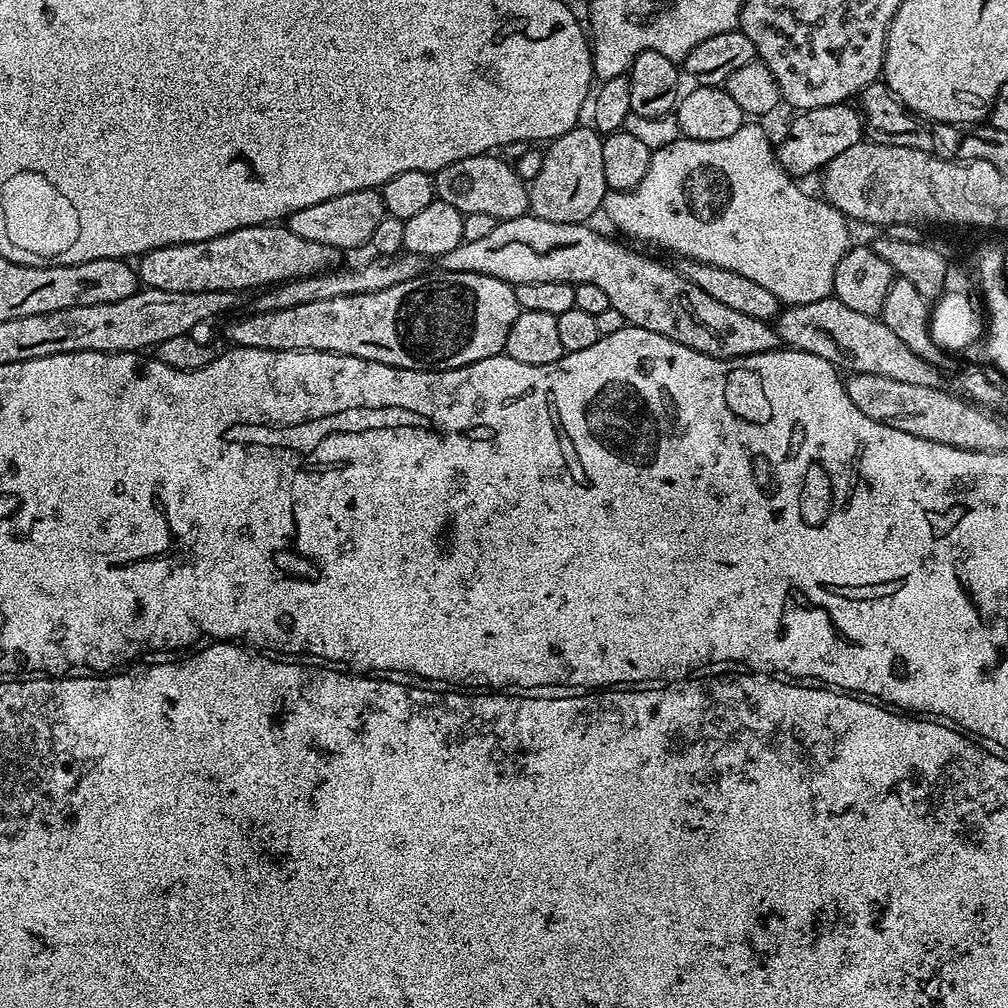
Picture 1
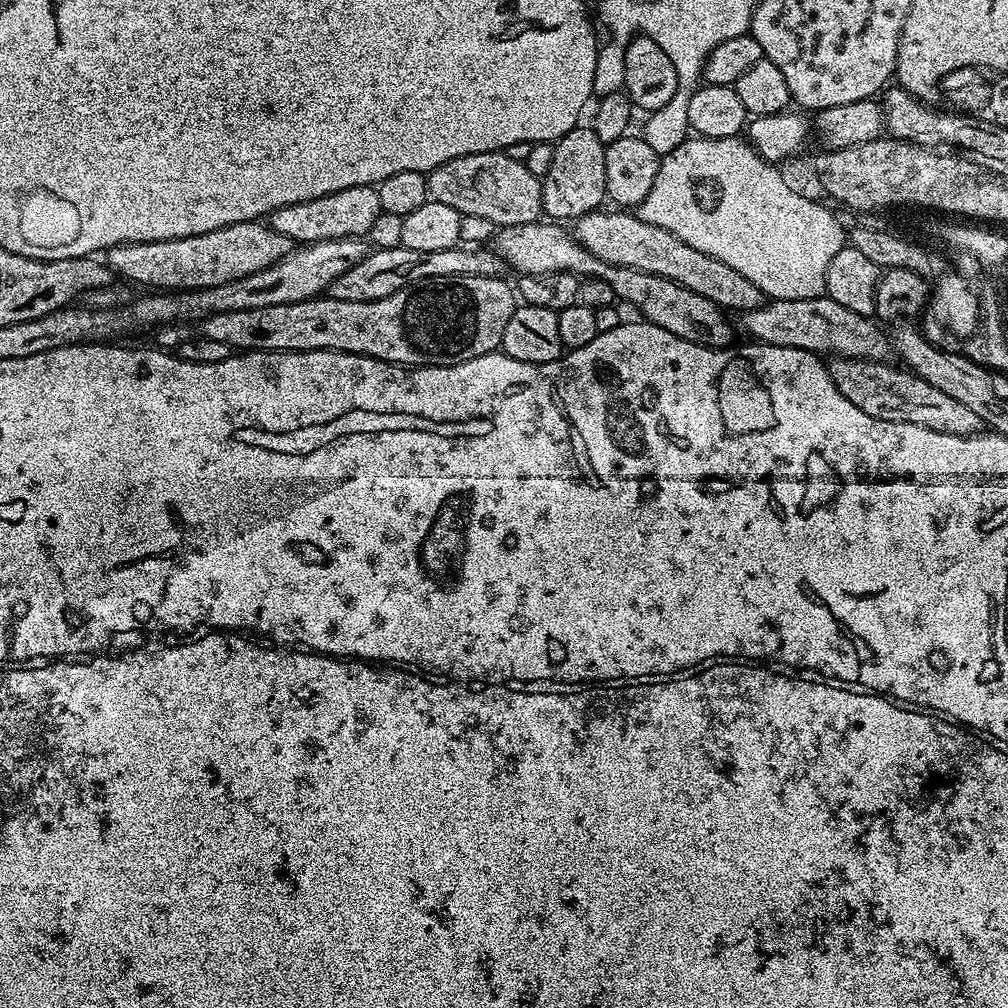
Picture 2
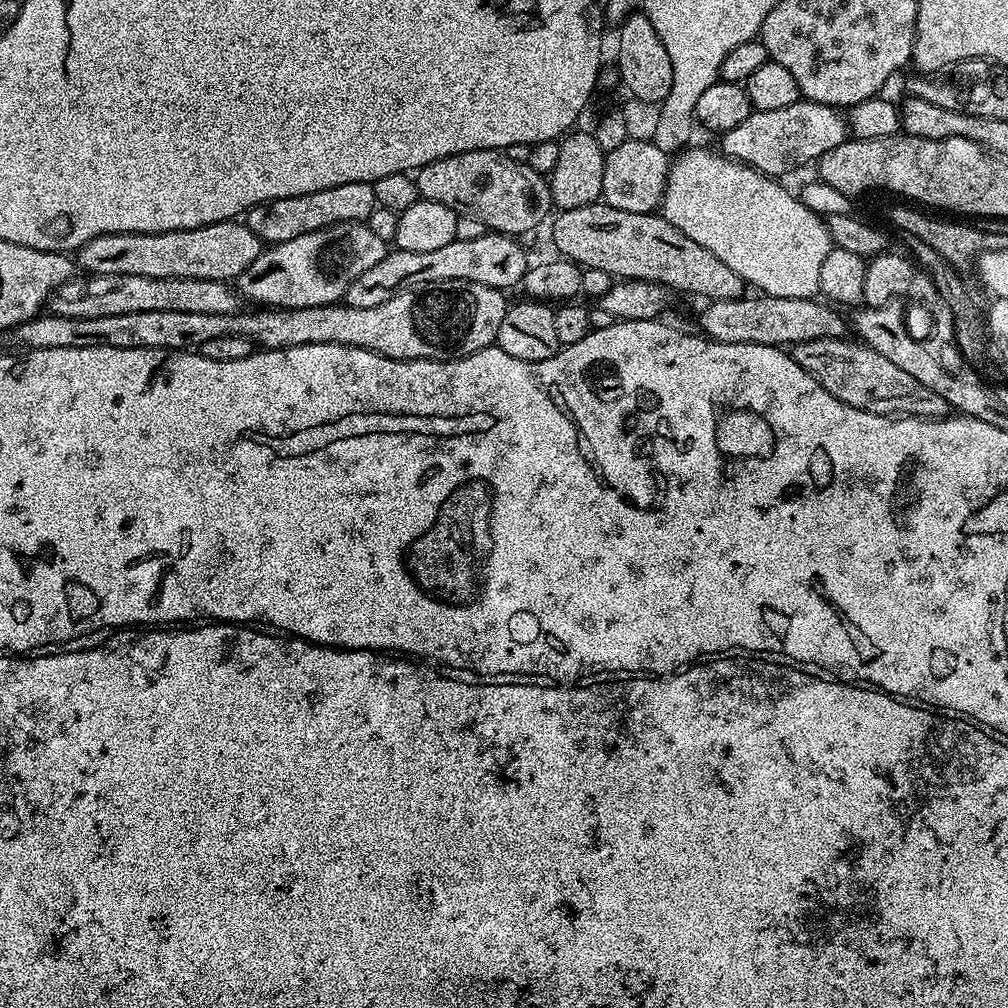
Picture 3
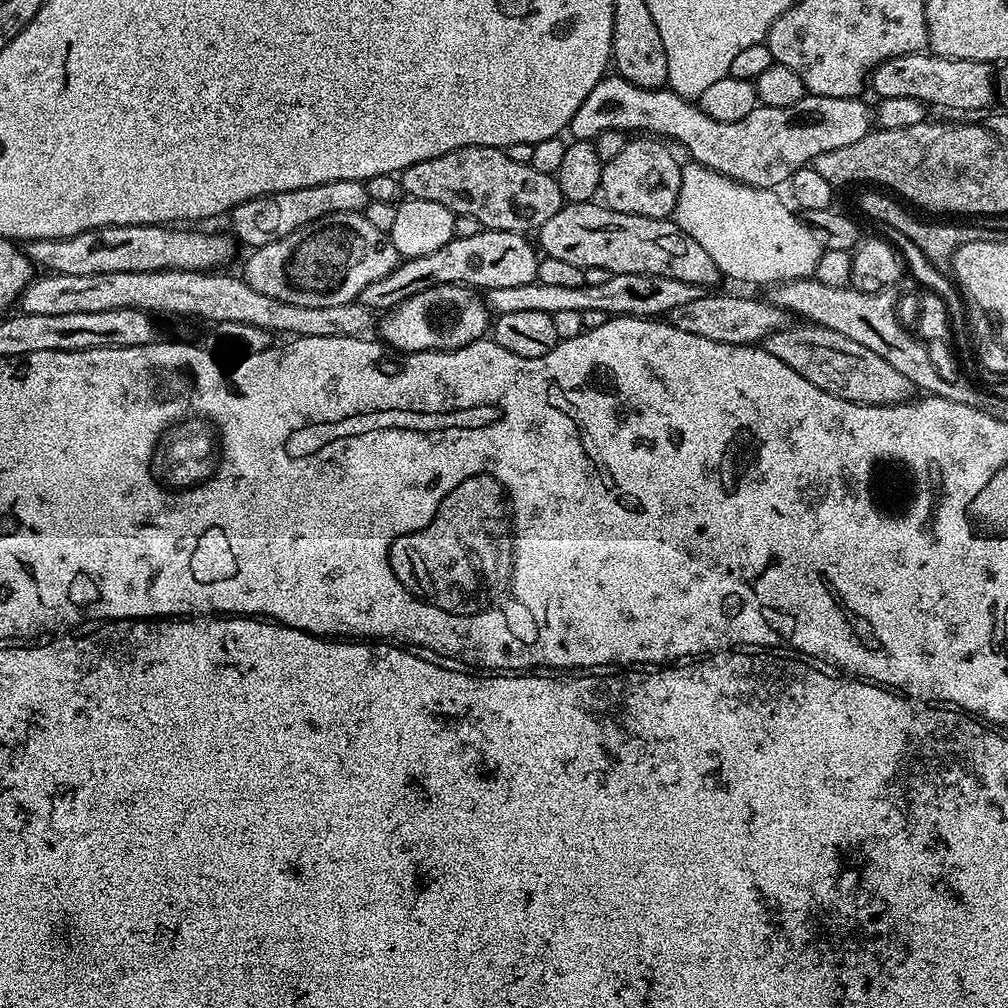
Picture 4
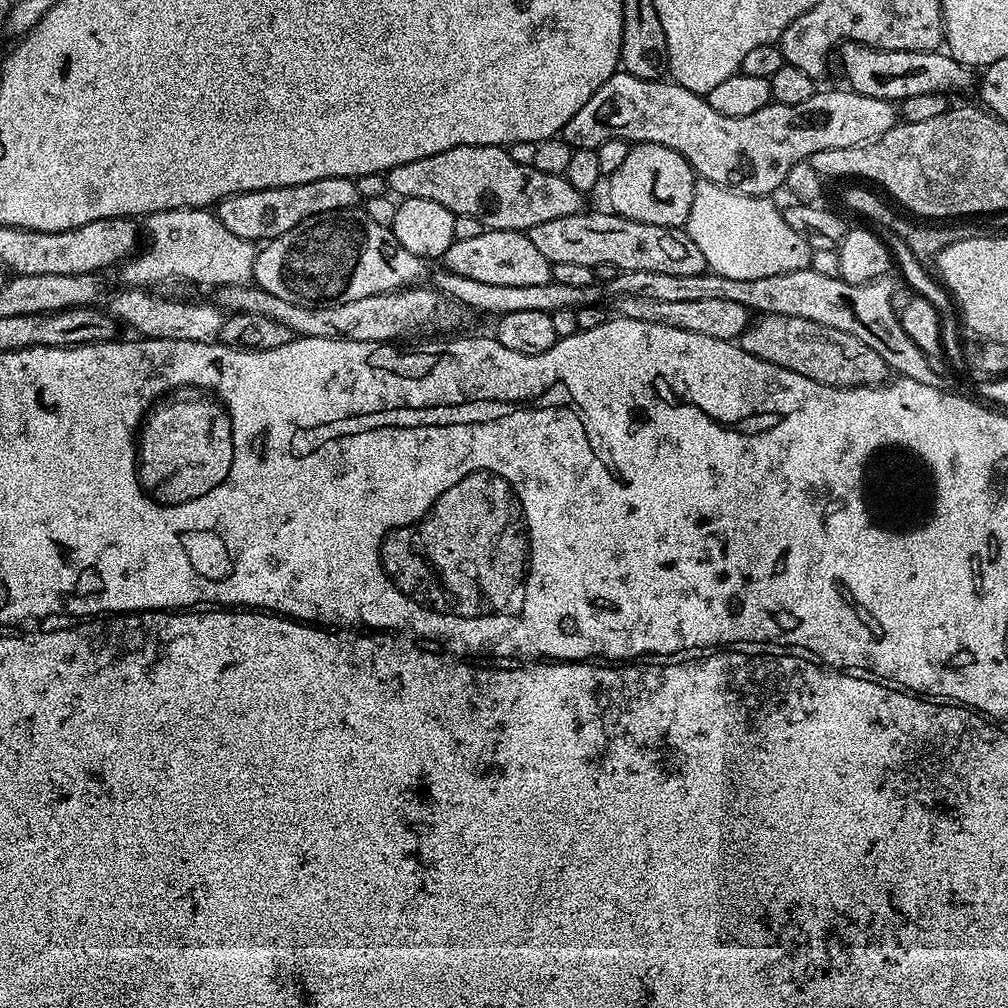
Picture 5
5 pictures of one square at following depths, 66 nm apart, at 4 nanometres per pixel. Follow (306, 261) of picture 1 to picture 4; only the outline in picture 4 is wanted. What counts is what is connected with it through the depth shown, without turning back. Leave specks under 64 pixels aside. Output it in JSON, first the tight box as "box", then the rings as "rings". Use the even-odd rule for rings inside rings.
{"box":[26,224,238,274],"rings":[[[131,224],[92,228],[89,232],[74,234],[61,240],[30,240],[26,255],[33,265],[62,274],[94,274],[95,272],[153,272],[177,268],[207,272],[220,270],[232,260],[238,244],[231,235],[220,232],[187,232],[187,227],[168,227],[158,224]]]}

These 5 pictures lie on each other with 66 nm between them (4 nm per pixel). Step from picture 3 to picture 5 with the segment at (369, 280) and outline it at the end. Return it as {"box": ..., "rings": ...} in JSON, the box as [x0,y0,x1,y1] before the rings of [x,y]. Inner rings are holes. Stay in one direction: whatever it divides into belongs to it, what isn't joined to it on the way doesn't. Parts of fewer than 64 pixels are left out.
{"box":[442,230,553,286],"rings":[[[485,230],[478,238],[456,240],[446,250],[442,264],[447,271],[474,278],[474,282],[490,282],[490,286],[542,286],[553,283],[552,266],[538,246],[522,232]]]}

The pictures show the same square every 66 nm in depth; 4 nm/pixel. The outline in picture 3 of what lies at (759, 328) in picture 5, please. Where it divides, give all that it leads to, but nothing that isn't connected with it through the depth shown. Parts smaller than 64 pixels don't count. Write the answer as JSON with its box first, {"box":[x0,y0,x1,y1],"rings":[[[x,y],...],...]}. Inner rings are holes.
{"box":[790,338,949,420],"rings":[[[818,338],[802,342],[791,349],[790,355],[802,370],[806,370],[827,392],[834,394],[846,406],[866,410],[879,416],[918,416],[926,420],[935,420],[949,415],[946,398],[938,398],[934,390],[922,386],[910,374],[894,366],[890,358],[882,358],[874,349],[863,342],[848,342],[846,338]]]}

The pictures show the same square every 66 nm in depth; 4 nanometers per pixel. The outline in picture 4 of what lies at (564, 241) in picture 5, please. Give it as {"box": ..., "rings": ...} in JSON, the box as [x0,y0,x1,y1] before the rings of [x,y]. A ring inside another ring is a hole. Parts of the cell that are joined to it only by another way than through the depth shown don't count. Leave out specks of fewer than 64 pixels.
{"box":[538,202,722,289],"rings":[[[600,202],[587,204],[565,203],[538,229],[538,248],[544,256],[559,258],[574,266],[606,267],[622,274],[662,274],[662,278],[678,278],[678,282],[690,282],[693,287],[711,289],[711,284],[722,280],[714,258],[683,232],[675,219],[659,220],[638,214],[622,214]]]}

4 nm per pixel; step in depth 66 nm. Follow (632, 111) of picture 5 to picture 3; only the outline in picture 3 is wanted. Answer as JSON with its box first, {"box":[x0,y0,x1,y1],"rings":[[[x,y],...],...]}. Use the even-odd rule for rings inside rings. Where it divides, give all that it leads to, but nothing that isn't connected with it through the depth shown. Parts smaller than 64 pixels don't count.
{"box":[719,99,846,178],"rings":[[[798,99],[790,106],[782,106],[782,110],[762,110],[761,112],[753,111],[734,130],[723,133],[719,137],[719,151],[731,160],[739,160],[742,164],[748,164],[755,172],[760,172],[764,176],[773,178],[784,178],[787,172],[792,172],[795,168],[800,168],[803,164],[819,161],[826,150],[834,150],[846,139],[846,120],[842,115],[841,109],[832,108],[829,104],[819,104],[813,100]]]}

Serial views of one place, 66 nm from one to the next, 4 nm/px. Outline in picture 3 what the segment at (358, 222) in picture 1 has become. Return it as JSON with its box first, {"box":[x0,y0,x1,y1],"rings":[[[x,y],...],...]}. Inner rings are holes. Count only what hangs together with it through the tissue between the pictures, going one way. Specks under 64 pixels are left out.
{"box":[246,182,377,246],"rings":[[[346,182],[330,186],[330,190],[318,190],[314,194],[268,200],[264,204],[254,206],[246,213],[246,223],[258,239],[265,245],[271,246],[286,242],[290,238],[298,238],[298,234],[310,234],[331,224],[341,224],[351,220],[366,222],[377,206],[371,184]]]}

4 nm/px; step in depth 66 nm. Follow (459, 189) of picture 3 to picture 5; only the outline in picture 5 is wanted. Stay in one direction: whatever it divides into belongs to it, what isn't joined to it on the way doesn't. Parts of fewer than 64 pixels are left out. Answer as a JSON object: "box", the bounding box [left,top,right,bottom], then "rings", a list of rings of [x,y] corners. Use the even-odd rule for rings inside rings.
{"box":[386,144,585,233],"rings":[[[467,144],[454,146],[450,150],[442,150],[442,154],[430,154],[430,158],[414,158],[414,162],[402,162],[402,166],[394,166],[386,173],[388,192],[400,200],[410,198],[427,198],[430,202],[438,202],[438,206],[446,206],[456,216],[478,218],[485,229],[498,232],[527,233],[530,228],[542,226],[542,222],[550,222],[550,218],[566,218],[570,214],[581,211],[585,207],[585,197],[562,175],[542,174],[542,170],[532,165],[519,165],[510,158],[503,147],[495,144]]]}

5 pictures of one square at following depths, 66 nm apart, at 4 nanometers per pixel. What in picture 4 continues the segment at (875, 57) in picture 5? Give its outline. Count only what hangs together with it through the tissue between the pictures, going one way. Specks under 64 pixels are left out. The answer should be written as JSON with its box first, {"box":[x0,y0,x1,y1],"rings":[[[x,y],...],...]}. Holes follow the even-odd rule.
{"box":[870,52,997,112],"rings":[[[916,52],[912,56],[899,56],[882,62],[870,73],[870,88],[880,98],[914,98],[929,106],[953,108],[956,112],[980,112],[997,99],[997,81],[994,79],[993,65],[987,60],[952,60],[948,56],[937,56]]]}

